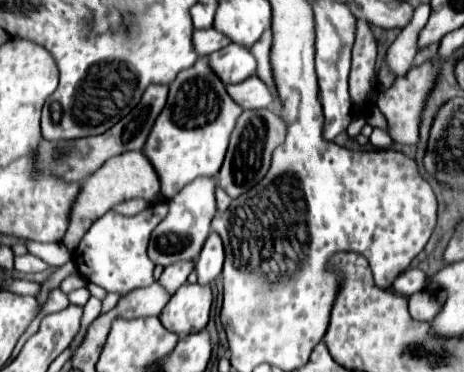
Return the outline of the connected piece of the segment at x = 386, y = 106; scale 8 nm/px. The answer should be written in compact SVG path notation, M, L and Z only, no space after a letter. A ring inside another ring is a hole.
M433 59L433 63L423 63L419 67L413 67L405 77L395 79L395 83L379 93L377 99L377 107L383 113L383 117L387 119L387 131L389 137L397 143L405 143L405 145L415 145L419 139L419 121L421 121L421 111L425 105L425 97L431 91L437 71L439 71L439 61Z

